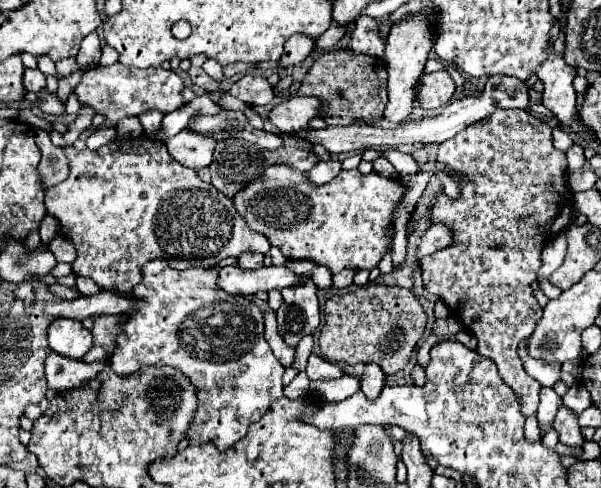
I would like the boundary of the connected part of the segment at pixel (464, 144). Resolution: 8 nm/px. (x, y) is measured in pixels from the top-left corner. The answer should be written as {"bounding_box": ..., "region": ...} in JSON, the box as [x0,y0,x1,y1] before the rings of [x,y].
{"bounding_box":[422,110,572,416],"region":[[[496,110],[488,118],[442,142],[438,146],[437,161],[460,170],[464,178],[458,180],[462,186],[462,196],[458,200],[440,194],[432,206],[432,222],[448,224],[454,232],[454,242],[434,256],[422,258],[424,288],[444,300],[450,314],[464,322],[464,328],[478,338],[476,352],[498,364],[502,380],[520,400],[522,416],[534,416],[542,386],[524,372],[516,352],[516,342],[528,338],[542,318],[542,306],[532,296],[530,284],[536,280],[540,268],[544,240],[566,230],[572,222],[572,192],[566,186],[566,156],[554,148],[552,128],[536,116],[524,110]]]}

